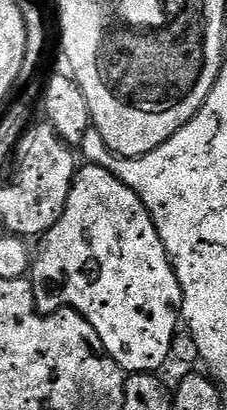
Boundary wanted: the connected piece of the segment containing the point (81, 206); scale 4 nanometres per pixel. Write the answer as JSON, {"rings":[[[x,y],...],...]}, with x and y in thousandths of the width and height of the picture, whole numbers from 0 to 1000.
{"rings":[[[379,398],[352,400],[330,424],[330,441],[313,449],[304,485],[286,495],[286,515],[269,524],[269,534],[251,534],[251,544],[233,556],[211,568],[189,571],[181,595],[189,600],[163,607],[163,615],[150,620],[128,659],[128,683],[137,707],[145,710],[145,729],[154,732],[154,751],[176,763],[203,768],[211,763],[242,763],[256,754],[335,754],[396,788],[410,807],[427,807],[463,856],[542,898],[546,912],[683,910],[700,905],[700,898],[731,880],[744,880],[753,871],[753,837],[780,820],[780,805],[797,793],[797,756],[806,749],[797,690],[780,690],[771,654],[753,649],[753,634],[727,612],[727,593],[709,593],[709,573],[692,573],[692,554],[674,544],[639,495],[621,495],[621,485],[581,461],[551,456],[551,446],[533,446],[533,437],[515,437],[493,422],[463,417],[463,407]]]}

